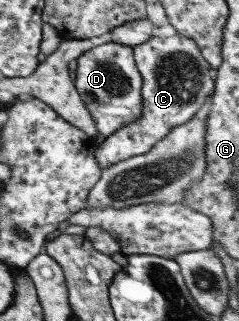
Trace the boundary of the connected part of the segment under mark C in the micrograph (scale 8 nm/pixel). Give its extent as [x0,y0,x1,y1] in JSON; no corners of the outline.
[93,35,214,169]

